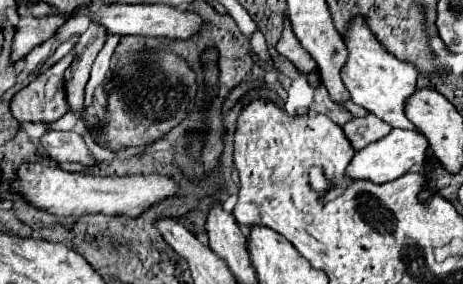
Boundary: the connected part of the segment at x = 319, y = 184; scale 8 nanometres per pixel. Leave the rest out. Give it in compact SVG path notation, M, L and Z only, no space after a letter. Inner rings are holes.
M314 167L314 169L310 171L310 185L312 185L312 189L316 189L316 191L324 191L324 189L328 187L328 181L326 181L324 173L322 173L318 167Z

